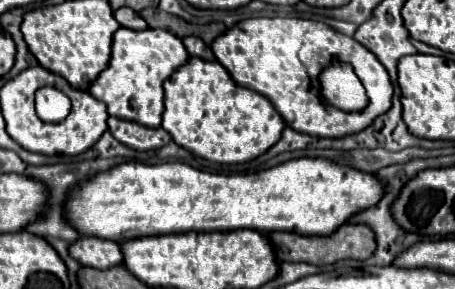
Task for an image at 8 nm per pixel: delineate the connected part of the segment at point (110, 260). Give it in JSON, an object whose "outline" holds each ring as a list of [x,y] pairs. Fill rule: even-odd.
{"outline":[[[80,237],[68,247],[68,253],[84,267],[94,267],[94,269],[108,269],[122,263],[120,245],[112,241],[104,241],[104,239]]]}

